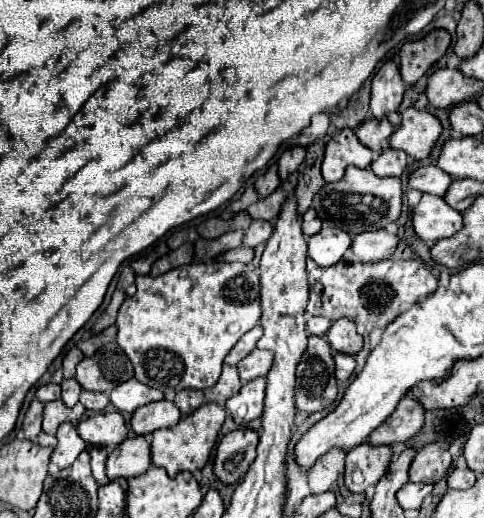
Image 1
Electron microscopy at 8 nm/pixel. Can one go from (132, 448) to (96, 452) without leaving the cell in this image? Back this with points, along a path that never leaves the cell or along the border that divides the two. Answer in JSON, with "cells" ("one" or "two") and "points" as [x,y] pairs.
{"cells":"two","points":[[109,451],[106,462],[106,474],[108,475],[110,482]]}

